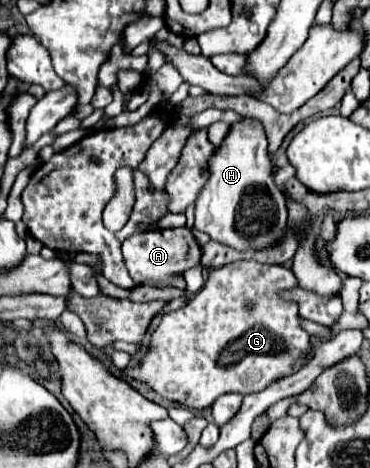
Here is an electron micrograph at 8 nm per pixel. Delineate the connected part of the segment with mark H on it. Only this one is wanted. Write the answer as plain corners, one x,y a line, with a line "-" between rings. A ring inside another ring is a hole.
243,119
231,127
223,145
209,161
209,181
203,187
197,203
195,203
195,229
207,233
211,241
223,243
237,251
247,249
271,249
283,241
287,235
287,205
283,191
273,183
273,165
267,151
267,137
263,125
255,119

